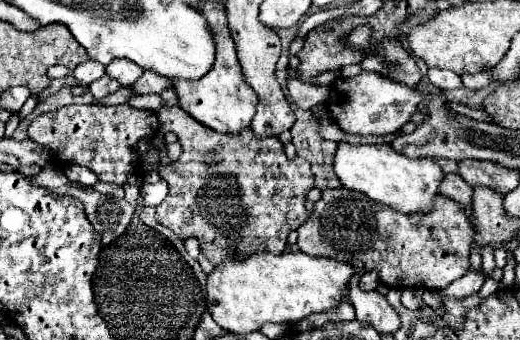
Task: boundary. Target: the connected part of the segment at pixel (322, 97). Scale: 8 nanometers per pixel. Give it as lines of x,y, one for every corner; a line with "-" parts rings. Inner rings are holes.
291,78
287,88
289,88
293,102
303,110
311,110
317,104
329,102
329,86
313,86
313,84
305,84
297,78

